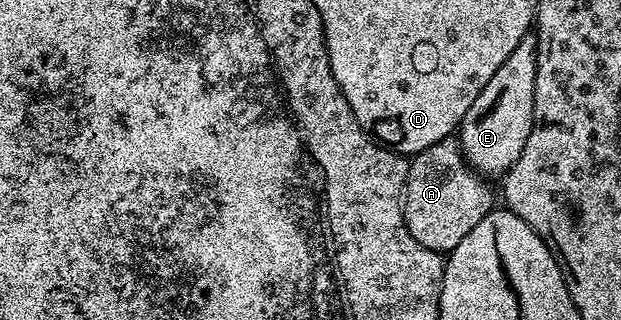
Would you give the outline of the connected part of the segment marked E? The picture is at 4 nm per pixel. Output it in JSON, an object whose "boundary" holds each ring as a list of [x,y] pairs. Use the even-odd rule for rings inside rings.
{"boundary":[[[532,34],[525,35],[511,57],[495,69],[495,77],[483,85],[483,93],[475,97],[475,105],[467,109],[459,128],[459,142],[465,161],[482,177],[504,176],[523,153],[527,137],[533,128],[533,94],[537,72],[537,41]]]}

